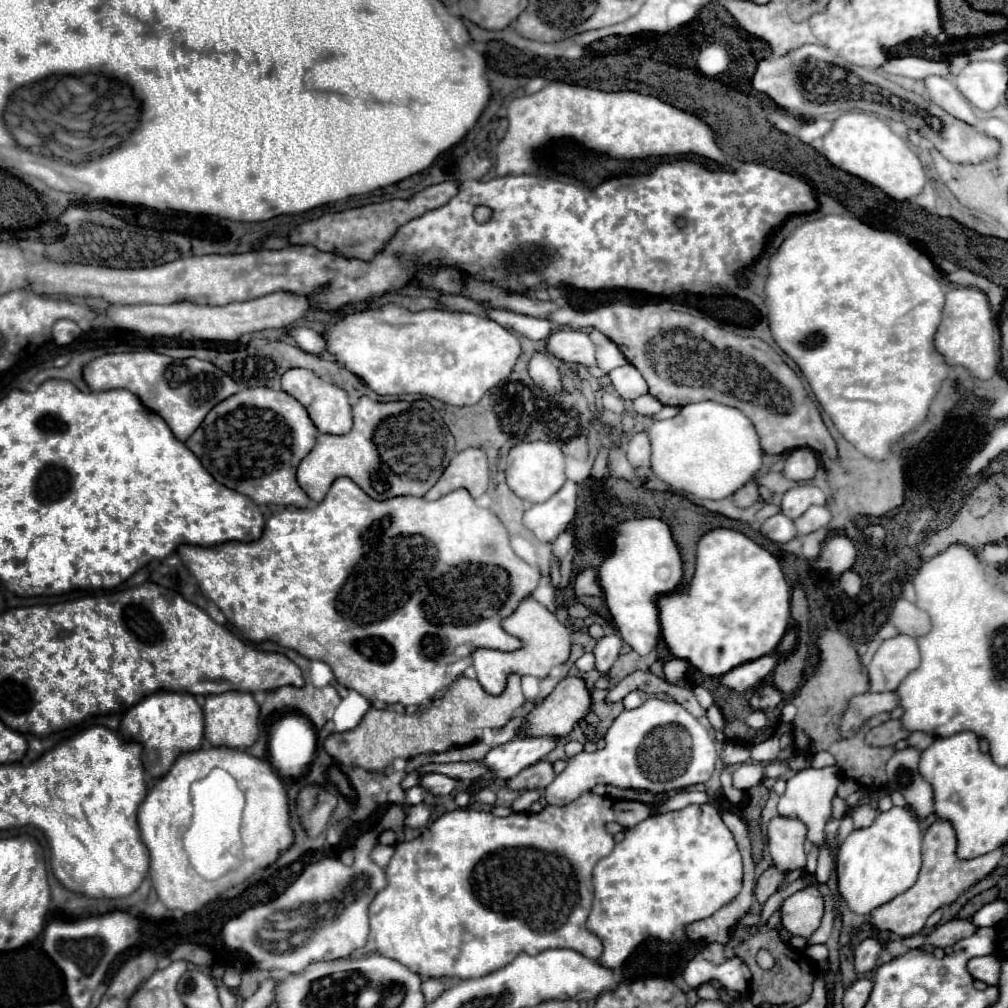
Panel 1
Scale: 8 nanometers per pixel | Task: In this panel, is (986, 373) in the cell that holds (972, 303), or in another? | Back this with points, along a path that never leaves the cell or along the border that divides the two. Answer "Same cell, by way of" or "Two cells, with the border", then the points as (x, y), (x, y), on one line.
Same cell, by way of (987, 331)

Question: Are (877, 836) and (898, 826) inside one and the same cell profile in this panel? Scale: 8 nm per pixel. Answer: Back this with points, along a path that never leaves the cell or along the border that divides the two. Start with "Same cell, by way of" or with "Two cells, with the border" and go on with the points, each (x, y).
Same cell, by way of (897, 829)

